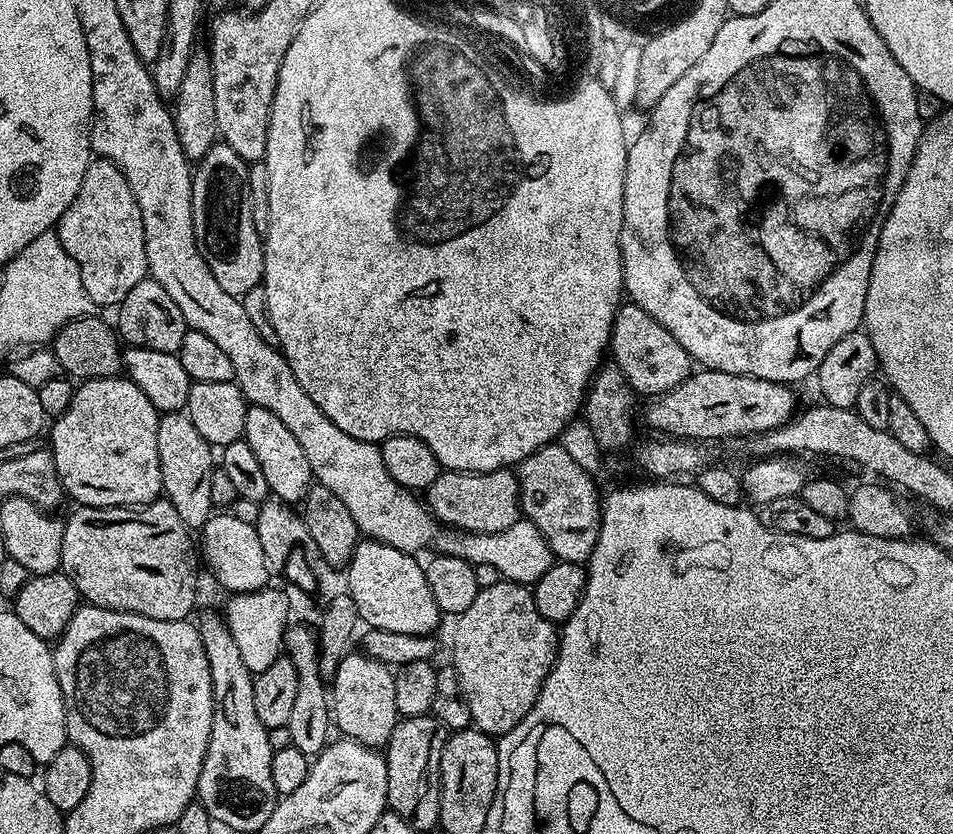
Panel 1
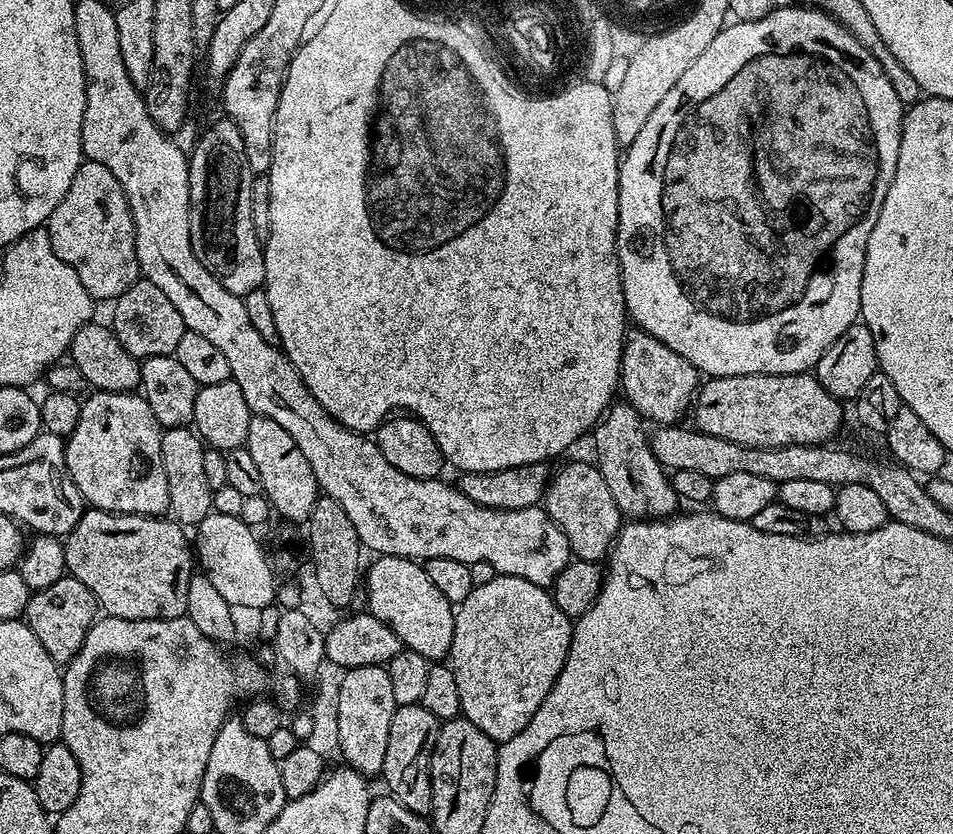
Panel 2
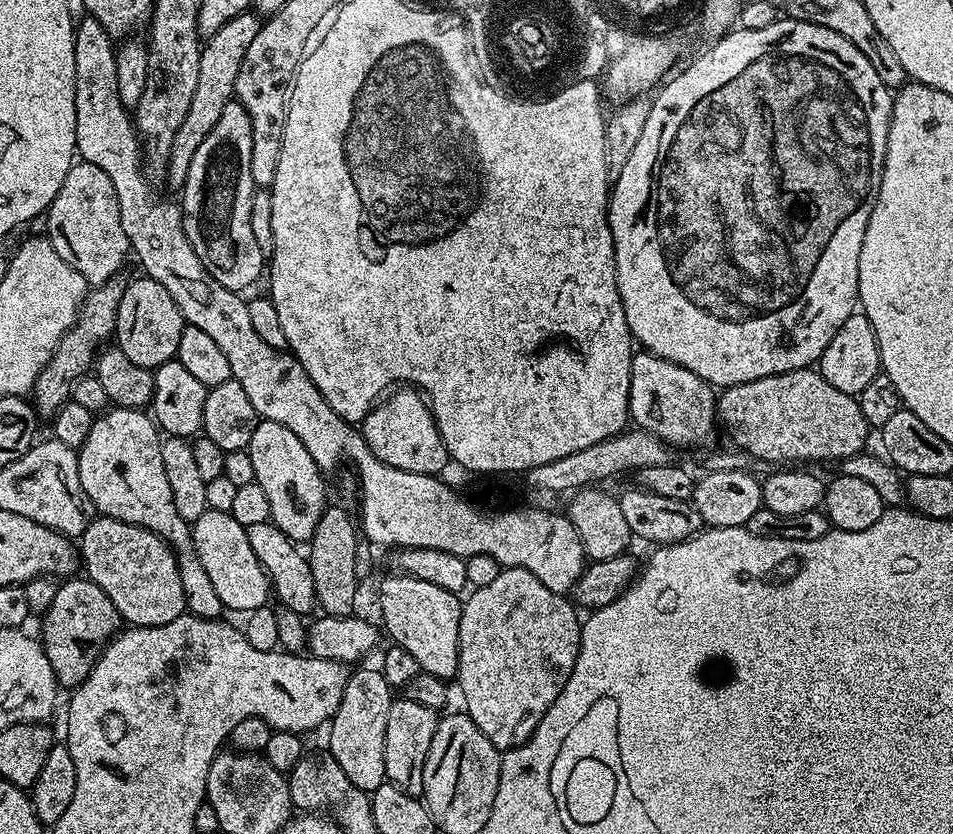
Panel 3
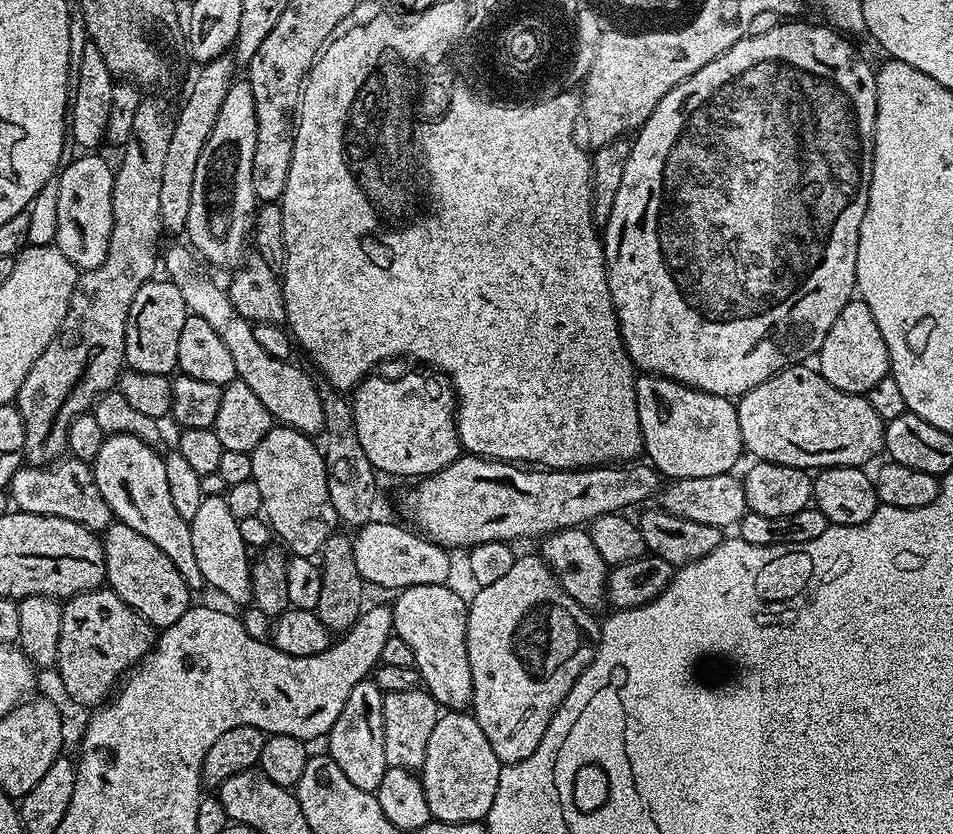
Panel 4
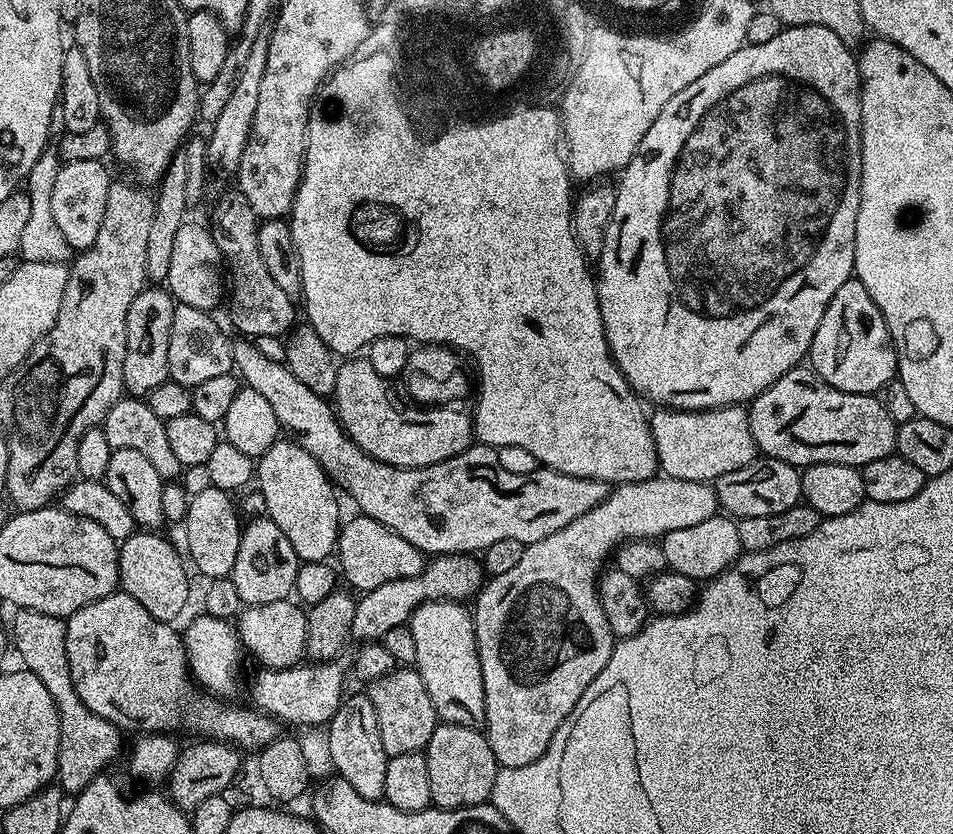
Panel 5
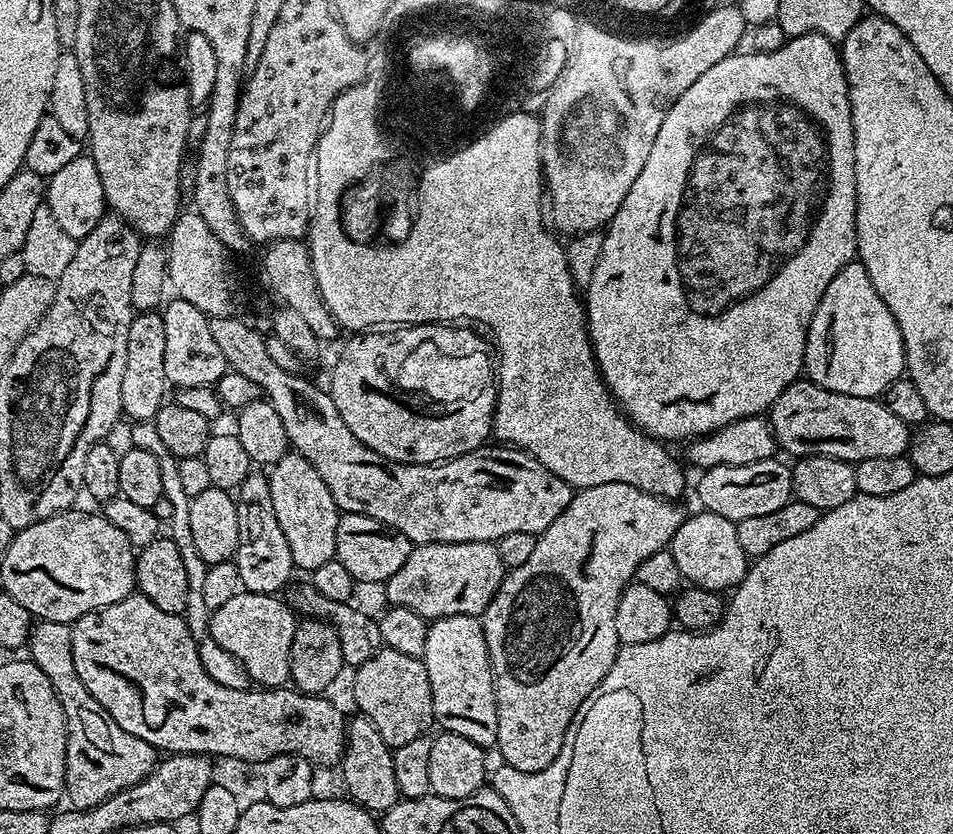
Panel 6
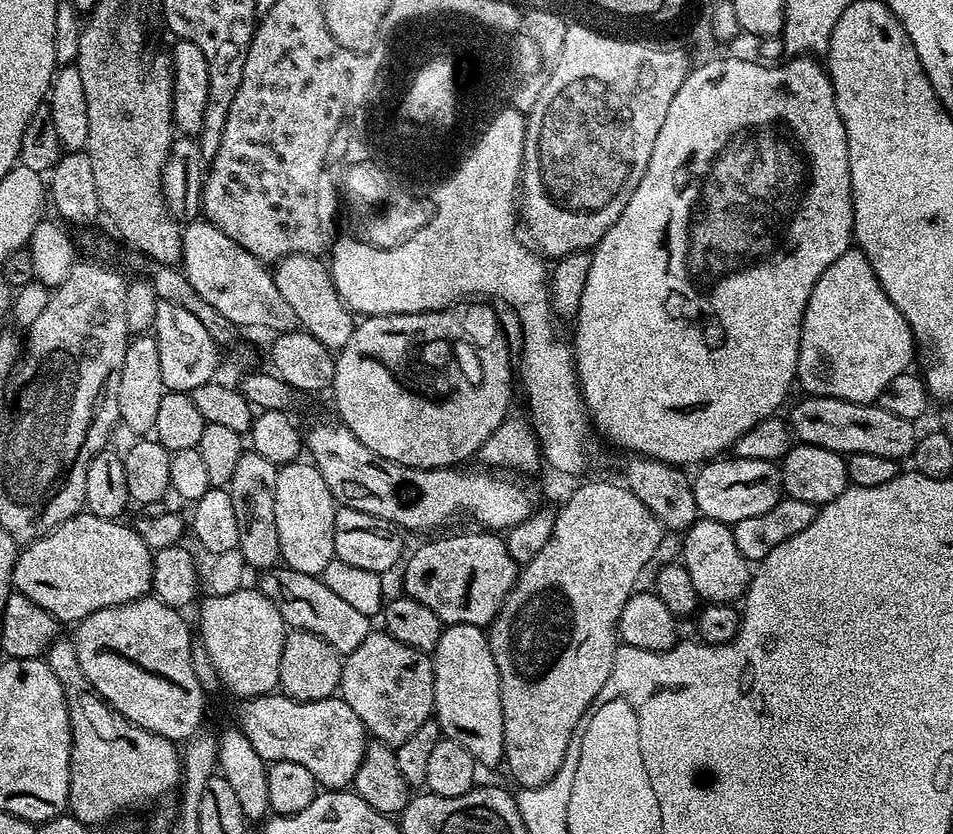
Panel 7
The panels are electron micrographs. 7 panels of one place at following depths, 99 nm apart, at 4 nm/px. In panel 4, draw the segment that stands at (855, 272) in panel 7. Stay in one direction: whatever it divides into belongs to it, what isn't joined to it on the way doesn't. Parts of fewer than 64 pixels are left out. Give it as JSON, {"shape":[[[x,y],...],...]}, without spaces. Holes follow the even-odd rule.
{"shape":[[[859,298],[849,300],[847,306],[842,310],[842,314],[838,314],[834,326],[830,326],[830,334],[826,334],[826,342],[822,342],[818,353],[819,360],[818,371],[824,375],[826,382],[830,382],[843,392],[866,394],[870,390],[870,386],[874,386],[874,382],[889,375],[888,351],[886,342],[882,342],[882,330],[878,330],[878,322],[874,322],[874,314],[870,314],[870,306],[866,306],[863,300]]]}

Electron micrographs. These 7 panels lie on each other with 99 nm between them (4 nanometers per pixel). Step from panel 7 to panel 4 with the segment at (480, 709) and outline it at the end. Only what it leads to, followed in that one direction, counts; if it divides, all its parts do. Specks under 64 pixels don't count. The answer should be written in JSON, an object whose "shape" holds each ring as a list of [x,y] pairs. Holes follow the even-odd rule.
{"shape":[[[448,584],[434,586],[410,586],[395,593],[396,601],[391,601],[392,631],[414,650],[414,667],[420,673],[420,684],[436,699],[444,710],[464,710],[472,703],[474,682],[470,674],[470,658],[466,654],[466,622],[468,604]]]}

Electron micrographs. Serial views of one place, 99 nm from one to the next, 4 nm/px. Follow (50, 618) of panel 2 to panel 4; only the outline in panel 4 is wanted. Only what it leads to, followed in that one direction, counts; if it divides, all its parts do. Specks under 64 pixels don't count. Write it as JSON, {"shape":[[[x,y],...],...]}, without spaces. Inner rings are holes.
{"shape":[[[107,586],[70,596],[63,606],[55,671],[60,671],[60,684],[70,699],[99,706],[109,699],[121,677],[152,651],[154,629]]]}

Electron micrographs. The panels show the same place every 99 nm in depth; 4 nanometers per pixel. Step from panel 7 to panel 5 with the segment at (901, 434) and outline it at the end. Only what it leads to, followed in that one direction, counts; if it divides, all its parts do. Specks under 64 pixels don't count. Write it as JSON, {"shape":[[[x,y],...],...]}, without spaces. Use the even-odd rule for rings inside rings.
{"shape":[[[797,366],[786,374],[782,374],[782,378],[778,378],[778,382],[774,382],[769,388],[762,390],[762,394],[758,394],[750,401],[747,405],[747,410],[748,417],[750,418],[750,434],[754,434],[754,442],[757,449],[767,459],[781,460],[801,470],[808,468],[812,464],[850,464],[853,466],[863,466],[870,462],[878,462],[878,458],[886,458],[896,452],[896,430],[898,426],[892,421],[890,414],[886,414],[886,409],[882,406],[879,398],[867,392],[838,390],[834,386],[830,386],[817,372],[812,371],[811,367],[808,366]]]}

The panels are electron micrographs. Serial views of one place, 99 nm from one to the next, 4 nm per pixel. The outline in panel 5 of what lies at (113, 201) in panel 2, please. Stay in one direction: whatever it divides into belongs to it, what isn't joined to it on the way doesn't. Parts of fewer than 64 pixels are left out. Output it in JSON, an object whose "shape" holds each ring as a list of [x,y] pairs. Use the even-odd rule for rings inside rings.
{"shape":[[[70,160],[61,163],[55,179],[51,207],[59,229],[66,236],[72,250],[83,250],[94,246],[98,230],[102,230],[102,214],[106,214],[106,198],[110,175],[99,160]]]}

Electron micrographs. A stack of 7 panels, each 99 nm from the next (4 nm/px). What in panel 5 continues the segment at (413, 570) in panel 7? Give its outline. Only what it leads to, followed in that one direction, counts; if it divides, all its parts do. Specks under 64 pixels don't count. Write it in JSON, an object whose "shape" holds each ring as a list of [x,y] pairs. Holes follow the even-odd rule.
{"shape":[[[464,554],[455,556],[437,556],[429,559],[419,576],[398,578],[394,582],[382,582],[374,590],[359,597],[356,617],[352,623],[352,635],[360,642],[376,642],[385,636],[394,626],[405,626],[412,618],[412,611],[420,604],[431,600],[467,601],[477,595],[481,587],[482,568],[475,559]]]}

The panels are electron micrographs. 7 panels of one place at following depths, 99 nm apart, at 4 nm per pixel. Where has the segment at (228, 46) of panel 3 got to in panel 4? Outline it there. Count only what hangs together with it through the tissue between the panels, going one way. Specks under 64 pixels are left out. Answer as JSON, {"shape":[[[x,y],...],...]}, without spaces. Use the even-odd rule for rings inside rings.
{"shape":[[[228,54],[199,65],[200,73],[193,78],[184,105],[175,113],[174,130],[170,134],[170,142],[166,149],[166,159],[162,166],[162,187],[158,197],[162,205],[160,226],[165,233],[183,233],[188,227],[190,197],[194,194],[194,169],[198,166],[202,146],[206,146],[206,138],[210,138],[210,130],[214,130],[218,109],[222,107],[222,101],[226,98],[226,90],[230,90],[234,82],[232,68],[234,69],[234,60]]]}

